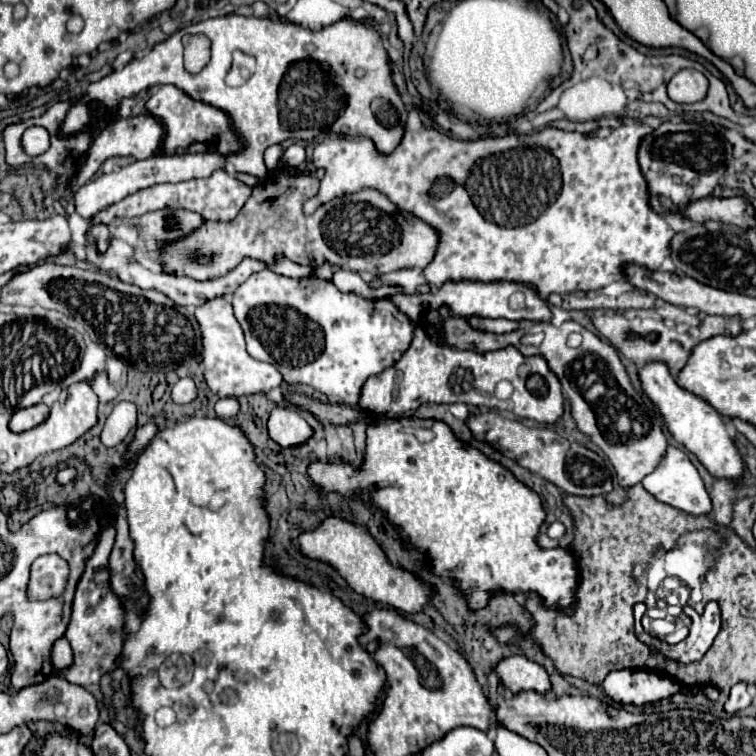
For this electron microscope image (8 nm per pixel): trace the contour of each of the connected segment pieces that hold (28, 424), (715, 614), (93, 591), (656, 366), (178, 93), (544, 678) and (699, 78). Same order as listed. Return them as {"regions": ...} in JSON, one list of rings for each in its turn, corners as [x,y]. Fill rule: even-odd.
{"regions":[[[[35,404],[31,408],[23,408],[17,410],[9,422],[9,430],[11,432],[25,432],[31,430],[35,426],[39,426],[41,422],[45,422],[45,418],[49,416],[49,408],[45,404]]],[[[639,602],[633,606],[633,616],[635,616],[635,634],[641,642],[657,648],[663,656],[681,662],[681,664],[689,664],[689,662],[697,662],[703,658],[703,654],[709,650],[709,646],[713,644],[719,626],[721,626],[721,612],[719,612],[719,604],[717,602],[707,602],[703,608],[703,614],[697,614],[691,606],[683,606],[683,614],[691,618],[691,626],[689,626],[689,636],[677,644],[667,644],[659,638],[649,636],[643,626],[641,626],[641,618],[645,614],[645,604]]],[[[109,524],[99,534],[99,544],[97,544],[93,556],[89,558],[89,564],[77,584],[77,592],[75,592],[75,600],[73,600],[71,622],[67,626],[67,640],[73,648],[75,662],[71,668],[63,670],[61,674],[71,684],[77,684],[77,686],[99,684],[101,678],[105,674],[109,674],[113,670],[113,666],[117,664],[117,660],[121,658],[121,650],[123,650],[123,642],[125,642],[125,630],[123,630],[125,628],[125,608],[119,600],[119,596],[109,586],[109,578],[111,578],[109,554],[111,554],[113,540],[115,540],[115,530]],[[89,606],[95,608],[93,614],[85,612]]],[[[663,362],[647,364],[643,370],[639,370],[639,378],[643,382],[643,392],[659,406],[659,412],[663,414],[663,420],[673,438],[681,442],[685,450],[695,454],[713,478],[733,480],[737,486],[741,486],[745,474],[745,462],[735,444],[731,442],[721,416],[705,400],[677,386],[675,378],[671,376],[669,368]]],[[[165,84],[157,90],[153,90],[149,100],[145,102],[145,110],[153,118],[157,118],[165,128],[165,134],[161,140],[163,154],[219,152],[223,156],[229,156],[229,154],[239,152],[239,148],[241,148],[239,136],[231,126],[231,118],[223,110],[209,106],[205,102],[193,100],[191,96],[187,96],[183,90],[179,90],[173,84]]],[[[507,656],[503,658],[495,668],[499,680],[503,686],[511,692],[523,692],[523,690],[535,690],[539,694],[547,694],[551,690],[549,674],[547,670],[525,658],[525,656]]],[[[693,68],[679,70],[667,84],[667,92],[673,102],[699,102],[707,96],[707,88],[707,78]]]]}

